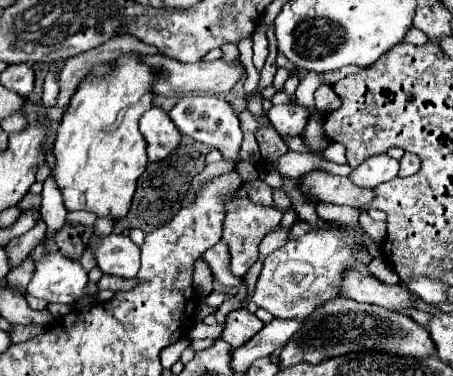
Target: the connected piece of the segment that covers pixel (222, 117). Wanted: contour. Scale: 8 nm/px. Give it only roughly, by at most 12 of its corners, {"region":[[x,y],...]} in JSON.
{"region":[[187,94],[169,114],[181,134],[237,158],[243,136],[225,100]]}

